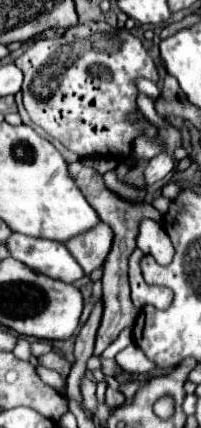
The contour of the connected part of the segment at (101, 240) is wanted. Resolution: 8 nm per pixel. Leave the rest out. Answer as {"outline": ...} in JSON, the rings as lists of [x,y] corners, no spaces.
{"outline":[[[106,223],[96,225],[92,231],[86,231],[66,243],[72,257],[82,265],[86,273],[102,267],[112,245],[112,229]]]}

